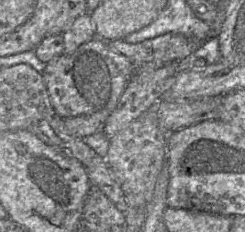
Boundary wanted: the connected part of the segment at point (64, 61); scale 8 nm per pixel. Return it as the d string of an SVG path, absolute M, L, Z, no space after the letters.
M95 37L80 45L72 54L62 54L46 63L41 74L50 103L60 118L91 115L105 122L116 108L135 68L127 57L110 49L106 41Z

